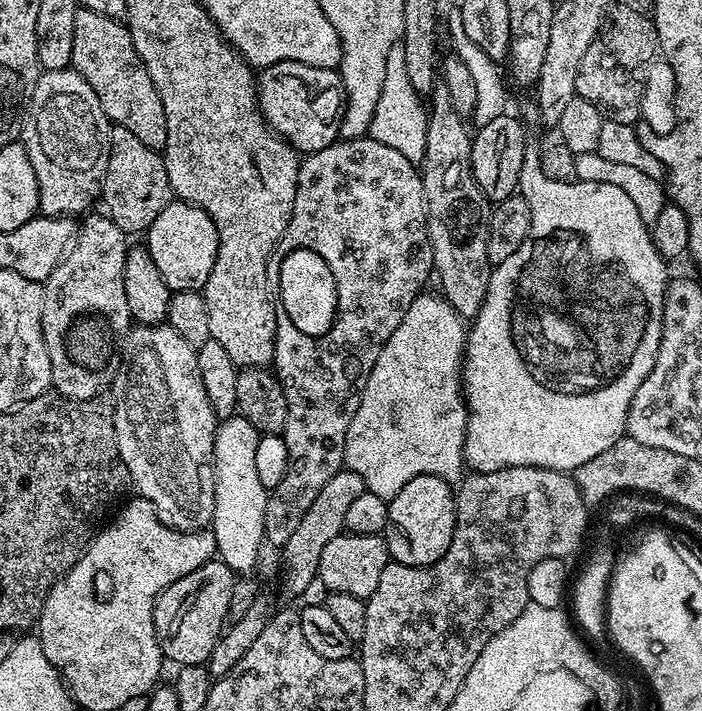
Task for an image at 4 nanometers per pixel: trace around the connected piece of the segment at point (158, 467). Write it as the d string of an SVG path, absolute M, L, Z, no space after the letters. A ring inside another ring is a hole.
M141 323L129 327L123 337L122 364L123 360L124 372L117 371L111 385L116 395L116 408L111 409L111 414L116 445L127 479L140 491L137 493L143 499L153 504L166 526L177 528L180 532L207 529L214 514L216 474L212 451L218 417L214 414L214 406L210 406L210 398L206 398L202 374L198 374L196 348L167 323Z

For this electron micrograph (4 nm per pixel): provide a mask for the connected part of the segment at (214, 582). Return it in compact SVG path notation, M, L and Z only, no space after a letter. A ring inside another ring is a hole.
M213 558L202 566L162 589L159 598L154 606L154 630L158 638L161 657L165 661L173 660L173 665L181 664L204 664L208 655L214 650L220 635L226 628L226 621L229 619L228 599L234 581L232 569L225 566L223 560Z

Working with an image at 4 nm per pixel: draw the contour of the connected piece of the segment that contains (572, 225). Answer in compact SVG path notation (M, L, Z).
M525 147L524 157L522 158L520 187L518 189L519 195L523 196L525 202L530 206L530 234L526 238L526 242L522 242L522 246L518 246L518 250L514 250L514 254L510 254L510 258L506 258L506 262L502 262L493 267L490 286L486 290L486 298L478 310L476 319L471 321L464 341L462 391L464 394L464 402L468 406L468 425L466 426L466 438L464 439L464 462L472 472L493 472L494 470L513 468L514 466L534 466L535 468L549 468L550 470L558 470L559 472L567 472L569 474L575 473L577 468L580 468L586 462L590 462L590 458L598 458L598 454L602 454L602 450L610 450L610 446L614 446L614 442L618 442L621 436L625 435L628 426L630 402L634 398L638 386L642 386L646 374L650 374L650 370L654 366L654 358L658 358L658 346L662 338L664 292L668 288L670 273L668 273L669 265L658 254L658 250L654 246L649 225L642 222L642 218L638 214L638 209L635 208L634 202L630 202L630 197L627 196L623 190L618 190L618 186L610 186L610 182L582 182L578 179L554 181L553 179L546 178L545 174L542 174L540 151L541 149L539 147Z

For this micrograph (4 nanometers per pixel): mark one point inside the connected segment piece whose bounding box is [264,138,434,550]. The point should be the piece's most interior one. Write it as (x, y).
(359, 205)

